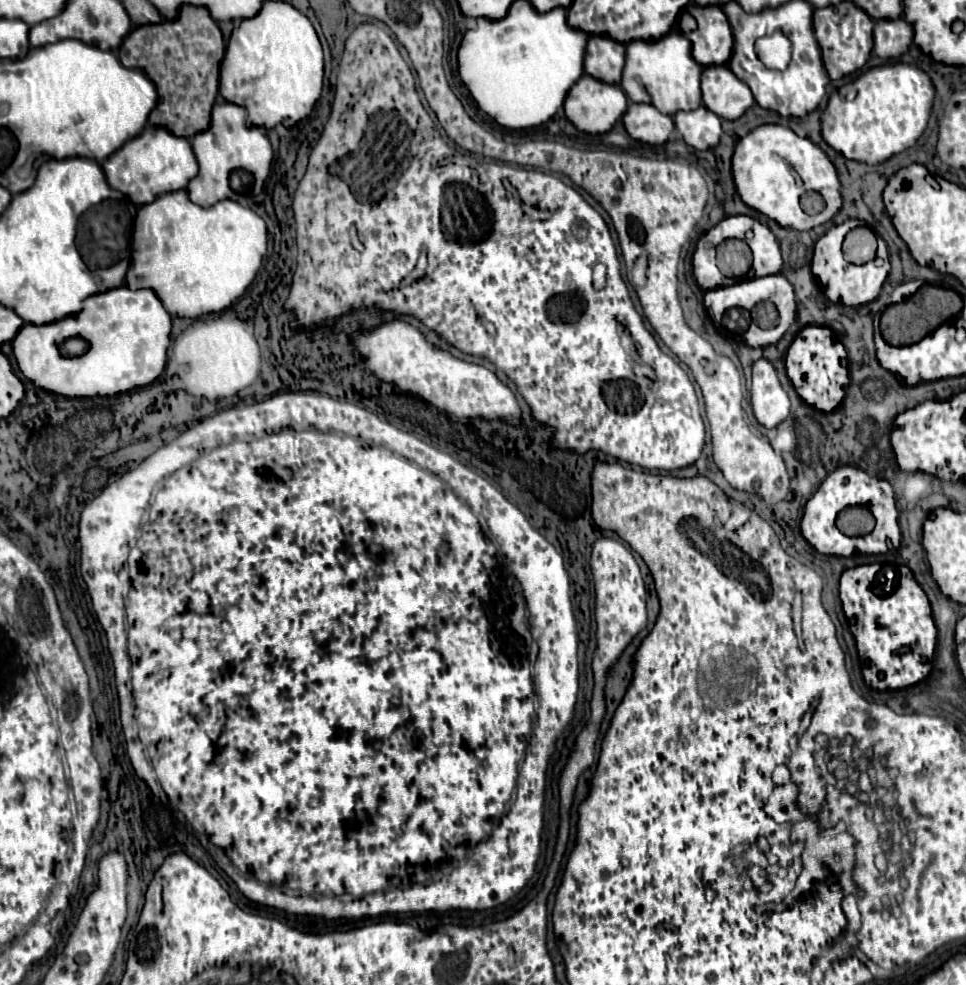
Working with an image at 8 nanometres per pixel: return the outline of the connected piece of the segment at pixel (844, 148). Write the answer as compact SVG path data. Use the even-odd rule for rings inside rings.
M899 62L871 68L829 96L829 104L821 116L823 140L849 160L881 164L913 146L923 134L933 94L931 78L917 66Z

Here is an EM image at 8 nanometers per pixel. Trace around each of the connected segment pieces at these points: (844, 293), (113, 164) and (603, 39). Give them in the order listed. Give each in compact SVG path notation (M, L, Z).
M849 219L842 224L835 225L831 230L827 230L827 234L815 244L815 254L813 254L813 262L811 262L811 272L813 276L819 278L821 286L823 286L823 294L835 302L835 304L843 304L843 306L863 306L873 302L879 296L879 290L885 282L890 272L890 262L886 243L883 239L878 239L878 247L876 255L883 259L881 266L875 266L874 261L867 262L863 266L855 266L845 262L842 253L842 244L845 236L855 227L864 225L859 219Z
M147 124L139 136L131 138L123 148L113 152L101 164L101 168L111 188L129 196L133 204L149 204L153 202L153 194L157 198L159 194L185 188L187 180L191 180L191 176L195 176L197 172L197 160L189 140L173 136L165 128Z
M591 36L585 50L585 72L607 84L619 84L625 46L609 36Z

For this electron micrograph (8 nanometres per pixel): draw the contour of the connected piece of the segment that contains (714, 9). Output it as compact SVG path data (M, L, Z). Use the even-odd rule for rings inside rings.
M689 6L689 14L697 20L697 30L689 32L687 38L693 46L693 58L701 66L725 64L731 56L733 34L727 16L719 6Z

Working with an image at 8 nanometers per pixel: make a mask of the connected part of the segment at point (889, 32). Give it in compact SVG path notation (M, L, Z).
M903 18L899 20L877 20L873 42L879 58L897 58L907 52L913 40L913 28Z

